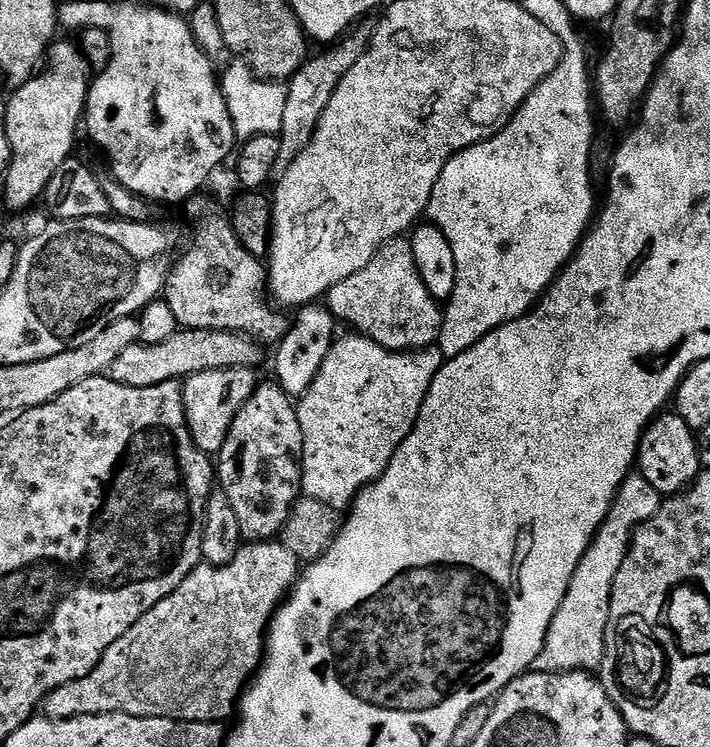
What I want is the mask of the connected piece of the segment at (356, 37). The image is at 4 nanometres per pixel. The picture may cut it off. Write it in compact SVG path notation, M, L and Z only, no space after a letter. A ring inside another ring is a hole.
M355 32L320 50L317 56L316 53L309 55L303 66L287 81L286 106L283 107L282 126L278 133L280 149L276 163L277 173L284 173L294 162L294 158L298 158L298 154L302 154L306 146L310 146L310 138L314 138L316 124L322 118L326 106L330 106L330 98L334 98L334 90L338 90L338 82L342 82L342 78L350 74L350 66L354 66L354 62L358 62L358 58L364 53L370 39L369 33Z

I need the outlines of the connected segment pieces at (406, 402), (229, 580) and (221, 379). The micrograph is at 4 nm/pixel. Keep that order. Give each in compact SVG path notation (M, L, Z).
M341 335L333 343L330 354L326 354L326 362L322 362L322 370L318 370L318 378L314 378L312 388L306 390L306 394L299 397L296 404L298 422L302 426L302 438L304 439L304 455L300 458L300 487L303 495L307 499L317 500L326 506L334 506L338 510L351 509L352 504L356 501L357 494L362 489L367 488L369 484L373 484L386 470L386 466L390 466L390 458L394 458L398 446L402 446L402 442L411 434L413 426L416 425L418 414L422 410L422 402L426 398L438 370L446 363L446 357L436 346L417 348L414 352L391 352L388 348L378 346L378 342L374 342L369 336L348 335L352 336Z
M282 542L245 543L238 550L234 562L230 562L226 566L215 568L209 564L200 563L170 595L162 598L162 602L158 602L158 606L154 606L142 619L134 622L134 626L130 626L130 630L126 630L126 634L122 634L122 638L118 638L118 642L114 642L114 646L110 646L110 650L106 650L106 654L98 662L98 666L94 666L90 675L86 678L78 678L74 682L51 692L43 702L43 715L47 716L49 720L65 720L75 716L97 716L98 714L121 712L131 716L182 720L186 724L190 722L215 724L217 722L228 722L228 719L231 721L237 715L240 697L244 695L250 681L260 670L266 651L268 626L272 622L272 617L275 616L277 608L288 599L292 589L295 588L297 580L300 579L301 571L302 561L294 554L294 550L290 550Z
M255 368L206 370L183 381L184 413L198 450L209 454L218 454L222 450L226 434L230 434L230 426L234 426L234 418L238 418L238 410L242 410L242 406L246 406L254 394L258 383L256 375L258 372Z

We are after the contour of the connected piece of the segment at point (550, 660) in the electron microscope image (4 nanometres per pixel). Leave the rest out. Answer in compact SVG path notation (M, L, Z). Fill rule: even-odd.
M630 474L624 479L602 526L592 537L586 554L582 554L582 562L578 562L574 578L570 578L566 598L562 598L562 606L558 606L548 627L546 642L534 665L535 671L592 672L599 669L604 661L606 626L610 622L614 578L618 578L618 570L622 570L622 562L626 562L633 534L641 524L658 514L661 503L660 492L654 490L654 486L650 486L644 476Z

